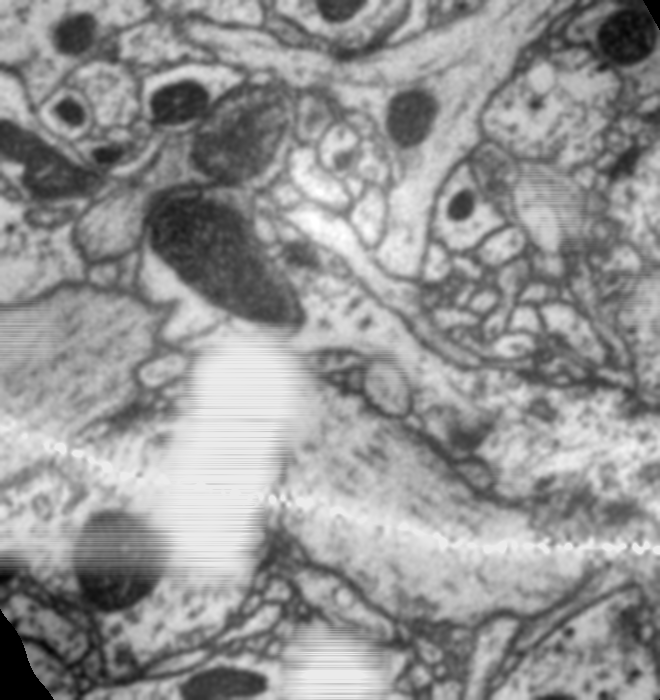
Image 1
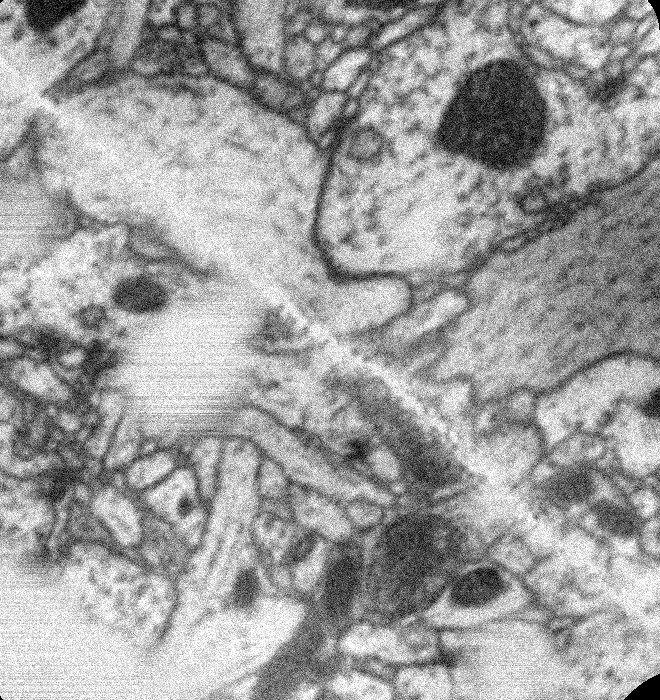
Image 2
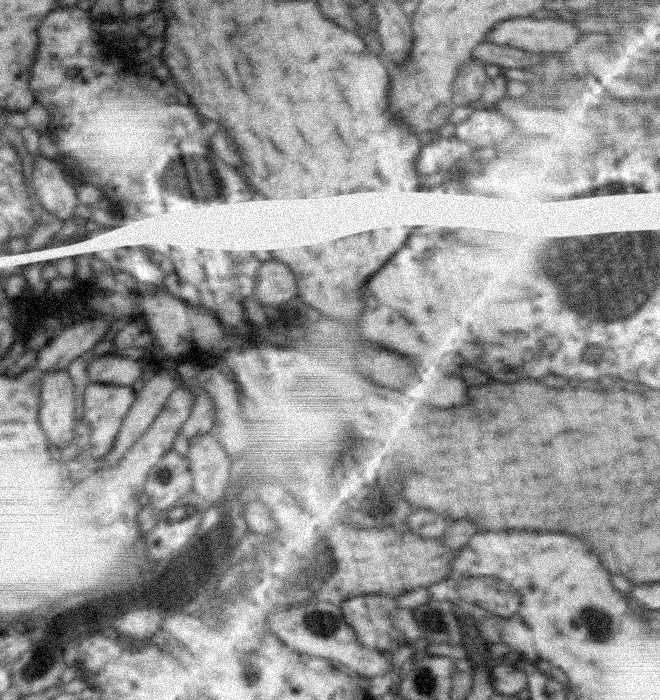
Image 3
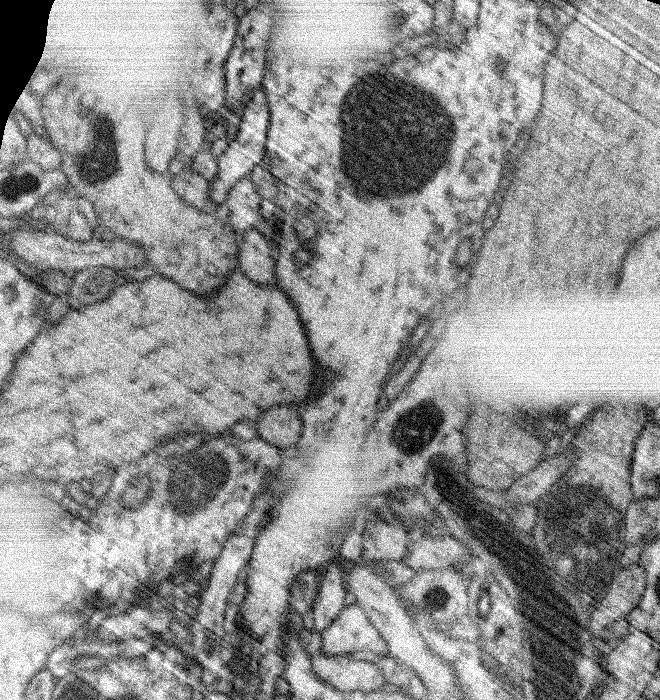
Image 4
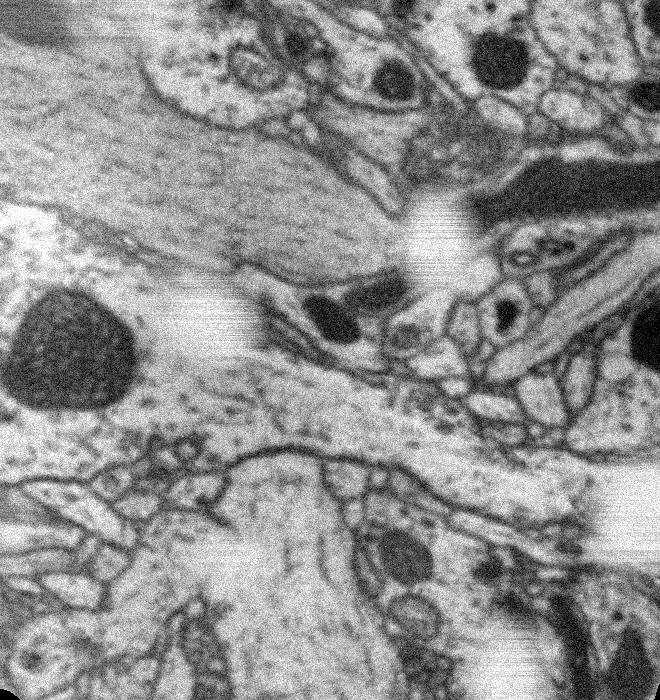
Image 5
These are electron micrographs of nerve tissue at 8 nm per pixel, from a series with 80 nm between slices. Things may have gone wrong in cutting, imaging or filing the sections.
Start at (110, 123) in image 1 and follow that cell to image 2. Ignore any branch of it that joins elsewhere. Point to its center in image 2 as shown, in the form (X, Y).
(547, 578)

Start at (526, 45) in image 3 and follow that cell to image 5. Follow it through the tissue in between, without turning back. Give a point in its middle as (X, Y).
(80, 591)

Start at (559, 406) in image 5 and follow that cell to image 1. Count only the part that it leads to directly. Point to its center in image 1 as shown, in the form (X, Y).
(462, 217)

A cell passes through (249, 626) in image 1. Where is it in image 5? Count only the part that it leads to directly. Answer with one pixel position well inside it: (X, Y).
(142, 504)

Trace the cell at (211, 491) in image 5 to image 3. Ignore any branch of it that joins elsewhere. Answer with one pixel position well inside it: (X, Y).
(434, 157)

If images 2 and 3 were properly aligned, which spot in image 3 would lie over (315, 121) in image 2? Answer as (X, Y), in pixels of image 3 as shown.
(440, 152)

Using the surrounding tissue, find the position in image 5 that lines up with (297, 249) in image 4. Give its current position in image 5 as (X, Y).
(176, 452)

